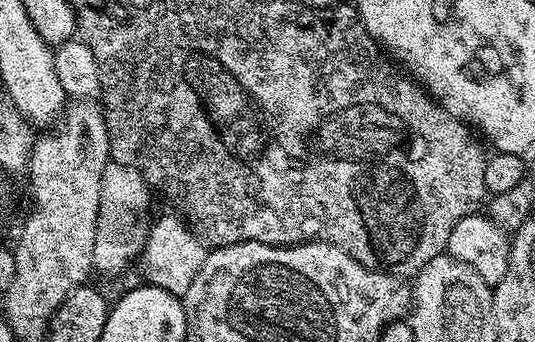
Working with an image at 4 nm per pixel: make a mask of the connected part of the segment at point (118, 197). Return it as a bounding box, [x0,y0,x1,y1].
[94,163,150,276]

